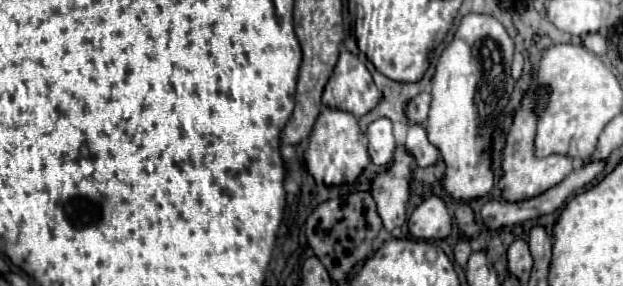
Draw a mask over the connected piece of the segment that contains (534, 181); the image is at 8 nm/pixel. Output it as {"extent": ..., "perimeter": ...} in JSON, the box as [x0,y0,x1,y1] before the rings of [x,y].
{"extent":[497,73,573,203],"perimeter":[[[533,73],[533,85],[523,95],[523,99],[521,99],[517,111],[515,111],[511,129],[507,133],[505,147],[501,151],[501,177],[499,177],[497,187],[501,189],[501,197],[509,203],[525,201],[525,199],[537,197],[539,193],[545,193],[547,189],[551,189],[553,185],[563,181],[573,169],[573,161],[569,157],[549,155],[549,157],[537,159],[537,155],[535,155],[535,135],[538,122],[536,115],[539,115],[537,113],[537,97],[545,95],[549,91],[551,91],[551,87],[537,83],[537,75]]]}

